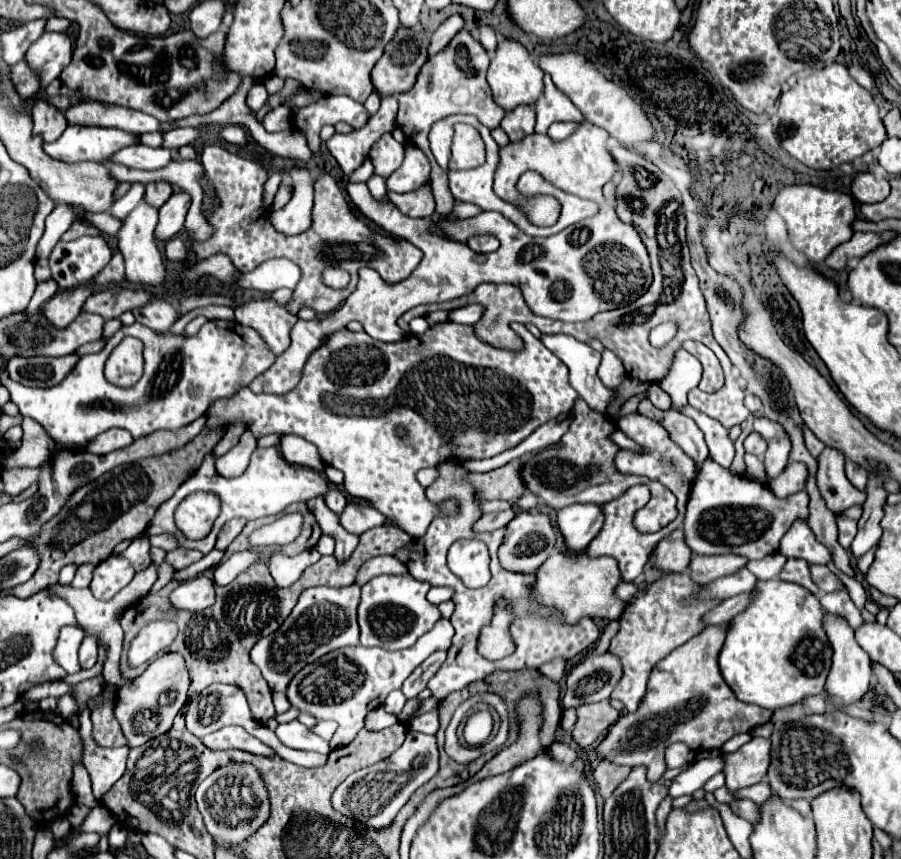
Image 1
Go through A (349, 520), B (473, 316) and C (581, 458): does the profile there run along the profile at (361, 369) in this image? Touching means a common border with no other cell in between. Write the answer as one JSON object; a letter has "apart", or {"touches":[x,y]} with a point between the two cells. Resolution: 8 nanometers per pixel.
{"A":{"touches":[380,512]},"B":{"touches":[459,323]},"C":{"touches":[572,405]}}

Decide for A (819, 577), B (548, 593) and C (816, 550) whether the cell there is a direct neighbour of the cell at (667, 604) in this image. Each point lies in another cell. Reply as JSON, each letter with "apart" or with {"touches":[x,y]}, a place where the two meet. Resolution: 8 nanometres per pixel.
{"A":"apart","B":{"touches":[622,611]},"C":"apart"}

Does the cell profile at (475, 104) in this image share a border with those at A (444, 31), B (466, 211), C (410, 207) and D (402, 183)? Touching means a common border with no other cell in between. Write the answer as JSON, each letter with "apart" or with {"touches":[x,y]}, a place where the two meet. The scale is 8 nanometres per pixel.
{"A":{"touches":[447,44]},"B":{"touches":[453,206]},"C":{"touches":[433,195]},"D":{"touches":[424,156]}}

